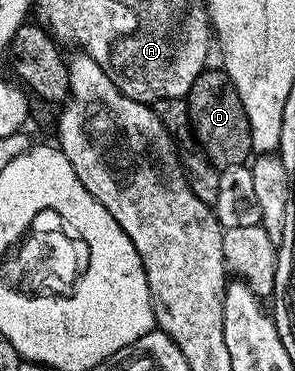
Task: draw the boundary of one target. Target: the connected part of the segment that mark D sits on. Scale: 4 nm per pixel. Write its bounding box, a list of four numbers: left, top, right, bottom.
[187,68,254,168]

